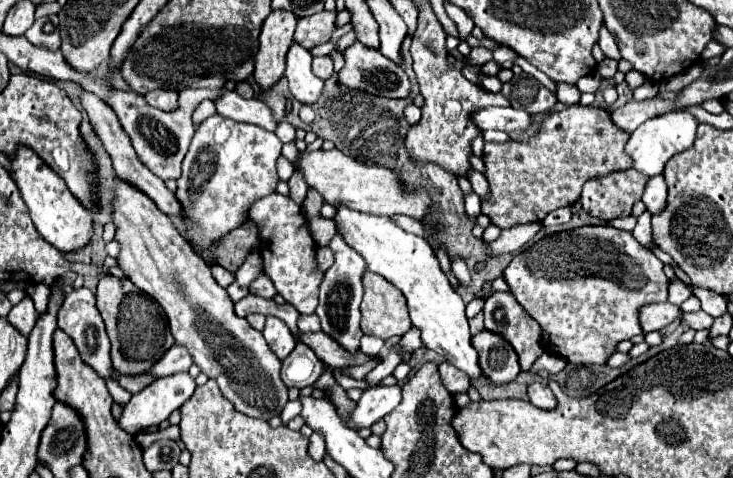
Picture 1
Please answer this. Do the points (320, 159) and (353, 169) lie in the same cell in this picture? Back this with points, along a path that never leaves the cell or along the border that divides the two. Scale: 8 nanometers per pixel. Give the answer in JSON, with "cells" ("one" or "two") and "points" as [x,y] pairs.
{"cells":"one","points":[[337,162]]}

